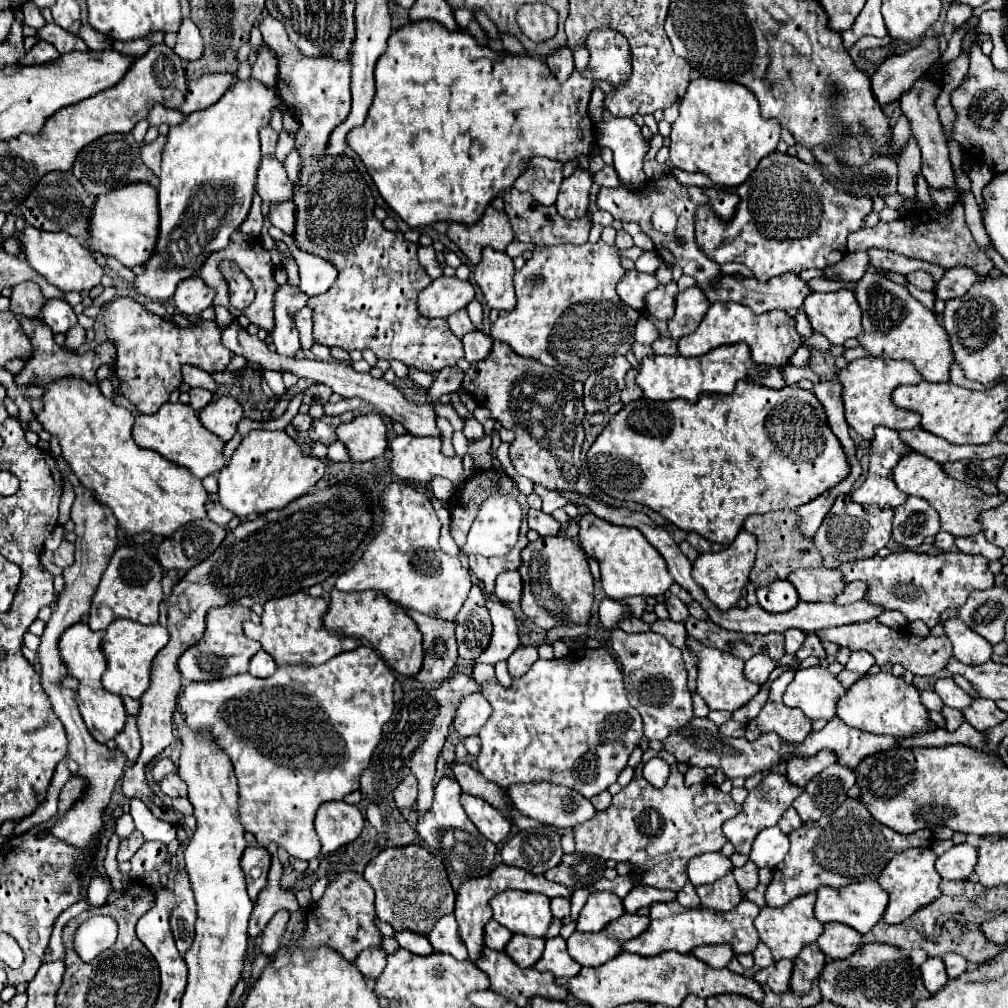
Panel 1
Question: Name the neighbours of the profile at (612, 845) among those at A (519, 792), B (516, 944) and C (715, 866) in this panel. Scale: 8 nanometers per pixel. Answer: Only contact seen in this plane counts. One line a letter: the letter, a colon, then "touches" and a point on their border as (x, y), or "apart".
A: touches (584, 821)
B: apart
C: touches (694, 857)

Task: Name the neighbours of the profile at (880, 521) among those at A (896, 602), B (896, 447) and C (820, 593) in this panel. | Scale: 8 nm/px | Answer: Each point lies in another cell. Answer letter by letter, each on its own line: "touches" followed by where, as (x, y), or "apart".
A: touches (857, 559)
B: touches (868, 505)
C: touches (829, 568)

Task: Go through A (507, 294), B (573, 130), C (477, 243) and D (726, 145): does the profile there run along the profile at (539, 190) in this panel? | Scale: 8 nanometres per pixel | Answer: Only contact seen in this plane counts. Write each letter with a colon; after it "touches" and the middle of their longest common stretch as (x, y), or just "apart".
A: apart
B: touches (530, 159)
C: apart
D: apart

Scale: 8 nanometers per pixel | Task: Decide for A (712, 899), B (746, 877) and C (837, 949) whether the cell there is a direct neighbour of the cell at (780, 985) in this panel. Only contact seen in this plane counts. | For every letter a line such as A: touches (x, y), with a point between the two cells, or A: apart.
A: apart
B: apart
C: apart

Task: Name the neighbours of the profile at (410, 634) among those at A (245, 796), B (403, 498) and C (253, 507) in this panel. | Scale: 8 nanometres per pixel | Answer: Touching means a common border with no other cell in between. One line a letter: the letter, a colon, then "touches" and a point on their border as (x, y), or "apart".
A: touches (381, 657)
B: touches (370, 589)
C: apart

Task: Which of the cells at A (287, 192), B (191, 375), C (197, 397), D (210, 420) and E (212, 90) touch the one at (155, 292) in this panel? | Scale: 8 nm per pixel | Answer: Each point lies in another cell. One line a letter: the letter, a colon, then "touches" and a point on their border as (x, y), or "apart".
A: touches (256, 175)
B: apart
C: apart
D: apart
E: touches (212, 103)

